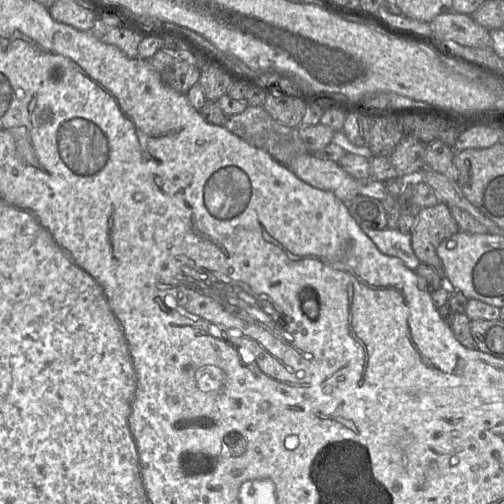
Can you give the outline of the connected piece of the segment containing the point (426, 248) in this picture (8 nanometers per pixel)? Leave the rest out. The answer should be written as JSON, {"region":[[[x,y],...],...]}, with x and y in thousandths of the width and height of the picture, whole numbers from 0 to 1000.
{"region":[[[879,401],[825,419],[825,442],[817,452],[815,488],[835,522],[853,526],[877,542],[879,528],[867,506],[873,482],[911,456],[891,411]]]}

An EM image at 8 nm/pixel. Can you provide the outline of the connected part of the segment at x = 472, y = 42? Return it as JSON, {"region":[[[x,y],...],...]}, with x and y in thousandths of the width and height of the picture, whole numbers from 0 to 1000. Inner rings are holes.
{"region":[[[903,24],[867,30],[853,44],[859,67],[917,91],[974,93],[972,62],[946,48],[933,30]]]}

